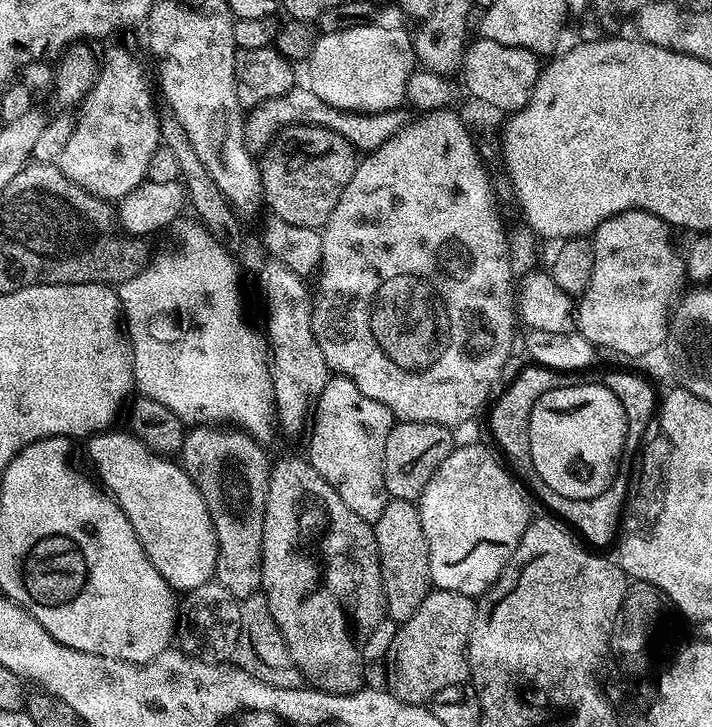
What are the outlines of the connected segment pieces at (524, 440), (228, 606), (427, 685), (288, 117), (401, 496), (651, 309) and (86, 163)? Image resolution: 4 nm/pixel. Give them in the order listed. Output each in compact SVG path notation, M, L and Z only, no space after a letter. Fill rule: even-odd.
M529 363L527 367L509 382L508 389L500 397L498 397L499 395L495 397L496 405L494 405L495 400L491 405L493 408L492 413L488 416L488 424L492 427L493 438L496 439L495 447L499 449L502 456L502 451L504 451L503 459L510 465L511 471L527 485L531 495L537 501L540 499L549 508L545 508L549 513L555 514L561 521L571 525L589 545L604 550L604 547L612 539L614 539L613 541L617 539L618 529L622 523L626 497L630 492L630 476L627 476L627 471L617 472L615 478L610 482L610 486L606 486L606 490L602 490L602 494L598 494L598 498L567 500L562 498L562 494L554 494L554 490L550 490L550 486L546 486L546 482L542 482L542 478L538 478L538 470L534 470L534 462L530 458L530 414L534 410L534 402L538 402L538 398L542 398L542 394L555 388L589 383L589 373L587 371L559 372L553 368L543 368L541 364L533 363Z
M214 580L185 593L177 609L176 640L179 649L190 657L212 664L227 663L235 650L237 653L243 637L240 605L235 596Z
M433 590L418 606L414 618L395 629L396 637L388 648L387 691L402 702L427 705L446 686L463 684L469 679L468 643L476 617L477 601L450 590Z
M297 86L291 88L284 96L279 96L273 100L267 100L265 104L260 104L259 107L253 109L247 117L244 125L245 142L251 148L253 153L263 153L274 140L277 139L285 130L293 126L311 126L314 128L329 128L338 134L342 134L342 138L346 138L346 142L350 142L352 147L364 154L371 154L377 148L381 148L390 138L394 138L396 134L405 128L409 123L410 116L404 113L400 108L388 109L385 112L364 113L352 112L346 109L338 109L318 98L308 86Z
M417 420L393 423L390 438L386 438L384 459L386 490L391 499L419 501L422 490L426 490L426 482L434 478L434 470L438 470L452 453L452 432L453 429L446 424L427 424Z
M641 208L611 216L591 233L594 274L590 274L590 286L586 286L586 290L578 297L574 324L597 349L609 348L624 356L644 356L667 341L670 313L685 287L683 284L686 284L686 264L681 253L679 256L672 249L671 234L669 225L665 224L662 217L644 212Z
M112 48L108 57L103 57L96 73L94 86L84 96L75 113L73 133L66 143L58 166L78 186L82 186L90 194L99 196L105 202L120 202L124 196L134 191L139 184L148 180L150 158L154 158L156 151L161 148L160 121L161 113L156 113L156 100L152 97L154 80L144 69L144 64L128 48Z

